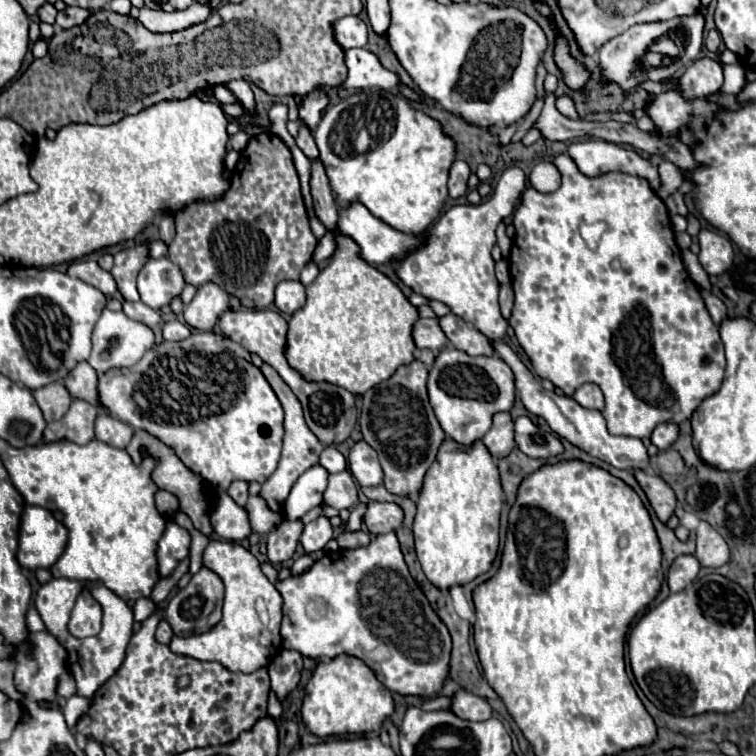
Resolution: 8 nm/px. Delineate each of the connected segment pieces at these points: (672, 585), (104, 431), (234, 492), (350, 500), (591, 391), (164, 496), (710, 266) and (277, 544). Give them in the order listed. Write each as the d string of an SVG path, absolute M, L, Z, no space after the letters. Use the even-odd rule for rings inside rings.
M681 555L673 561L671 569L669 569L669 577L667 577L667 583L669 583L669 589L671 593L677 593L677 591L683 591L685 587L689 587L697 573L699 573L699 561L697 557L693 555Z
M99 411L95 419L95 437L107 445L125 449L133 437L133 429L127 423L111 417L107 411Z
M233 481L229 485L229 495L239 503L239 505L245 505L247 499L249 499L249 483L245 481Z
M341 471L335 475L329 475L327 489L323 493L325 505L333 509L351 509L357 503L357 487L353 483L351 473Z
M585 383L585 385L581 385L581 387L575 391L573 399L575 399L581 407L585 407L585 409L597 409L597 411L601 411L601 409L605 407L603 393L601 393L601 389L599 389L595 383Z
M159 489L157 495L155 495L155 503L157 503L157 511L163 515L163 517L173 517L177 511L179 511L179 503L177 503L177 497L171 495L169 491L163 491Z
M711 228L701 229L698 235L701 253L698 254L699 263L709 275L721 275L733 263L733 245L724 235Z
M283 521L267 535L267 559L275 563L285 563L293 557L303 531L301 521Z

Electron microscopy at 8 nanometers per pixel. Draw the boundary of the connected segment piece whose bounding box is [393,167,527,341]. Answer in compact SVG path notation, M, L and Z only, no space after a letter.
M509 167L499 179L499 187L479 205L455 205L441 215L419 237L425 241L415 251L393 261L397 277L415 293L445 303L457 317L477 327L489 341L501 341L507 329L499 311L499 283L495 279L495 261L491 249L497 243L495 229L499 221L513 213L523 189L525 173L519 167Z

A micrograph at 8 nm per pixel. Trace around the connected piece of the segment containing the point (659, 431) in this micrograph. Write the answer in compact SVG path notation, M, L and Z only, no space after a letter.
M659 423L651 433L651 441L653 441L653 445L657 445L663 451L663 449L671 447L671 443L677 439L677 435L679 435L679 429L675 423Z

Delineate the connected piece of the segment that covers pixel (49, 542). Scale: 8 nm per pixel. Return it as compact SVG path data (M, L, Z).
M25 507L17 551L21 567L31 571L53 567L61 557L61 551L65 551L67 537L65 525L57 521L49 509Z

